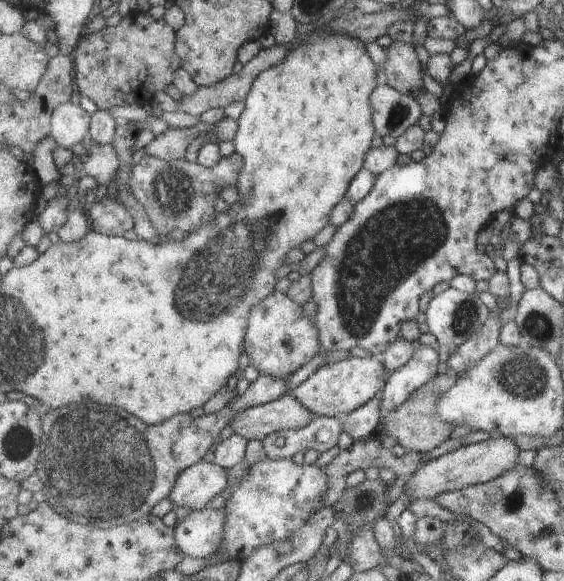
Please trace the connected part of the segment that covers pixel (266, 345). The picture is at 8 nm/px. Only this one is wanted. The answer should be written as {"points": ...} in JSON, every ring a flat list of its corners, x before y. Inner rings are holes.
{"points":[[276,291,252,311,250,332,247,334,247,354,262,375,286,379,309,365,327,350,321,341,321,328,310,318,302,303,286,292]]}

